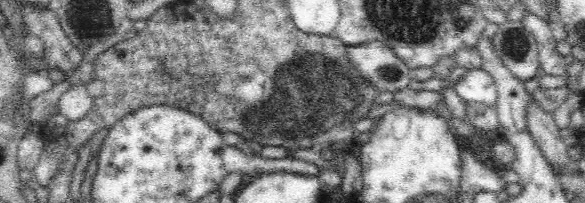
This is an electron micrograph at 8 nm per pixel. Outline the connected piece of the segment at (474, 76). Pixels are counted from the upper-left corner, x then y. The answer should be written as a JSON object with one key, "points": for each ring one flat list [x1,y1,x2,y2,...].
{"points":[[481,68,470,69,454,86,461,101,467,105,472,103,496,107,498,91,495,80]]}

